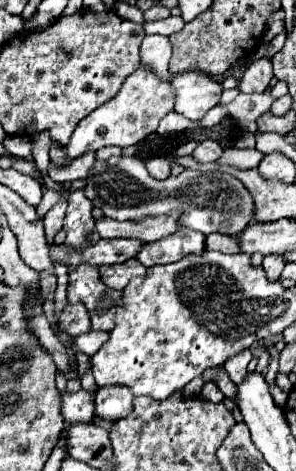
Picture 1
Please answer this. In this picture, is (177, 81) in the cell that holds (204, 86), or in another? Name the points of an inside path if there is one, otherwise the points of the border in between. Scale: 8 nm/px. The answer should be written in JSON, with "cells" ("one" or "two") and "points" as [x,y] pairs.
{"cells":"one","points":[[188,86]]}

